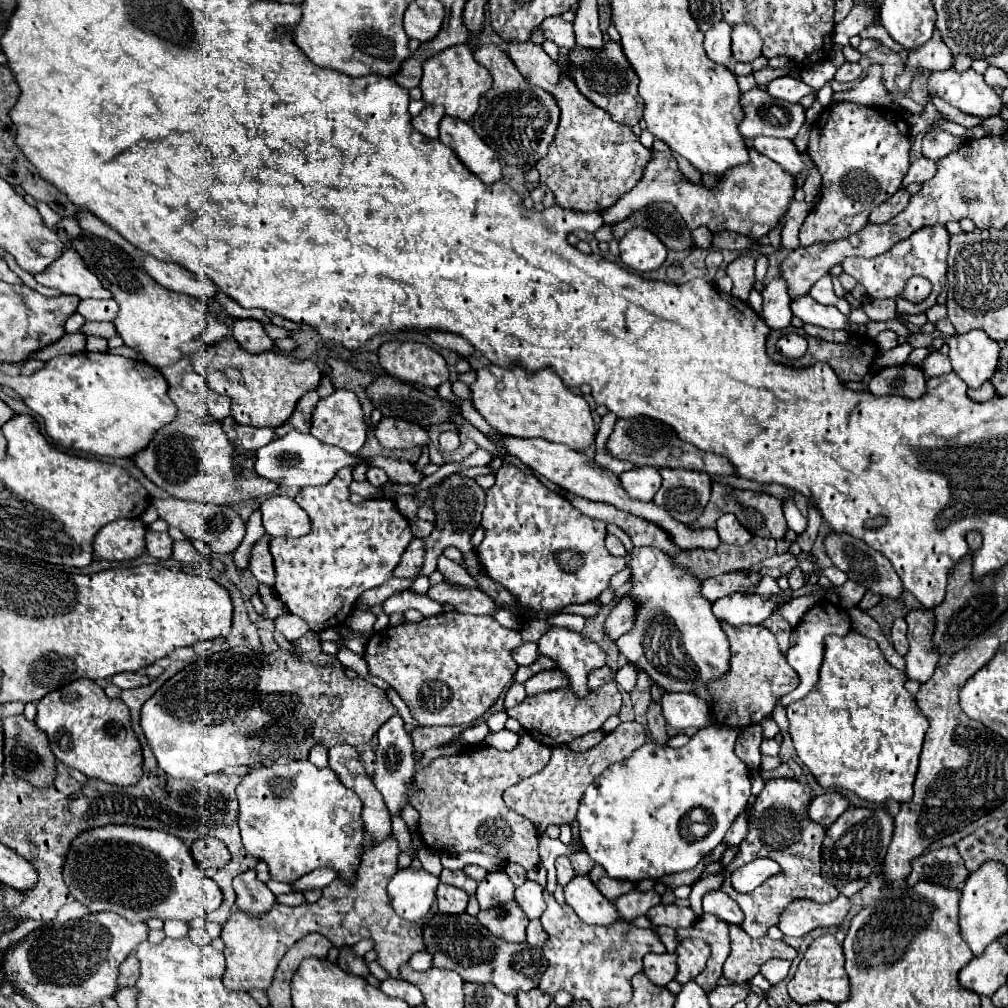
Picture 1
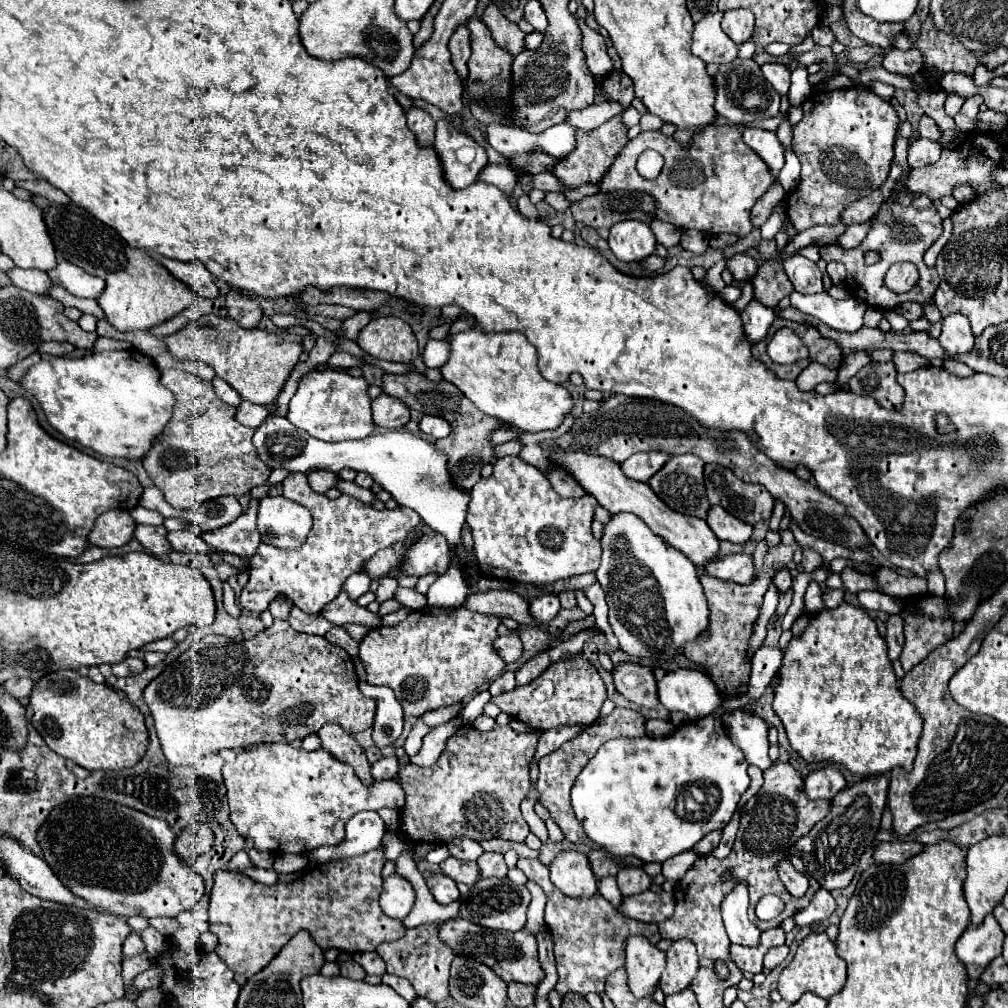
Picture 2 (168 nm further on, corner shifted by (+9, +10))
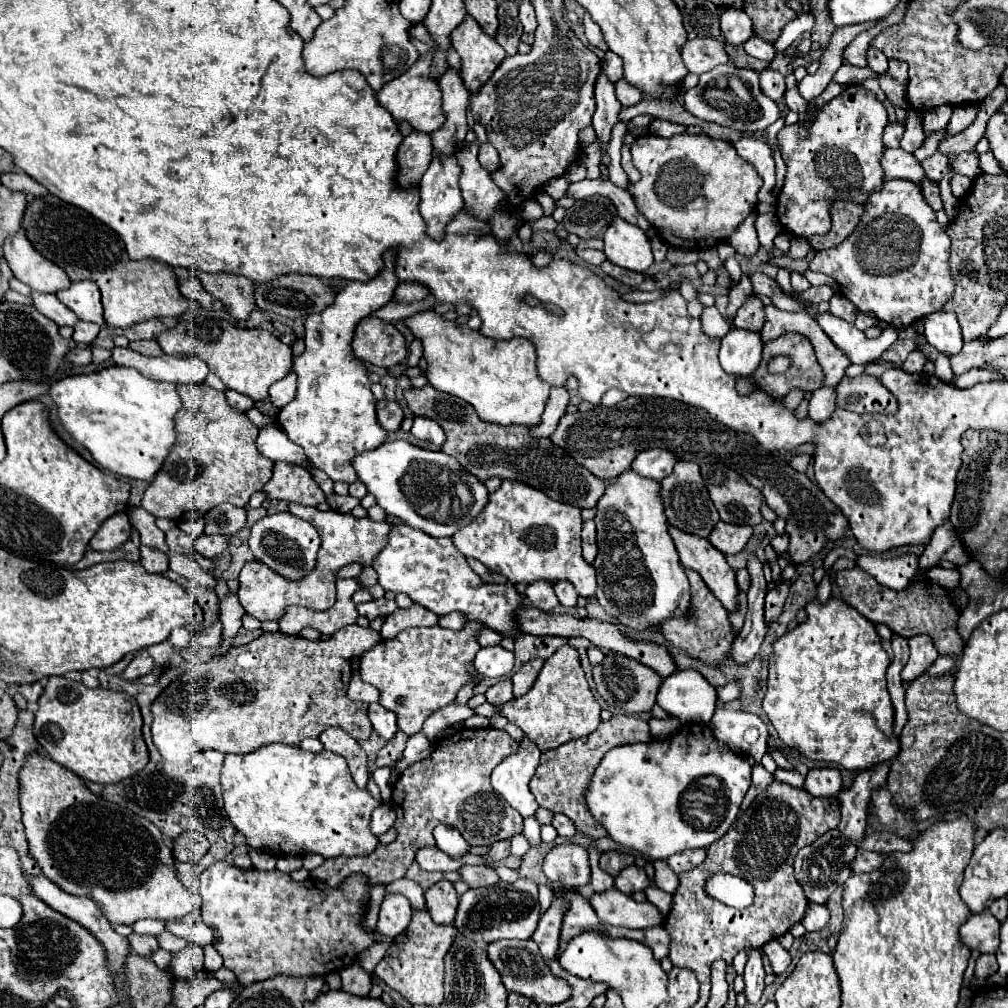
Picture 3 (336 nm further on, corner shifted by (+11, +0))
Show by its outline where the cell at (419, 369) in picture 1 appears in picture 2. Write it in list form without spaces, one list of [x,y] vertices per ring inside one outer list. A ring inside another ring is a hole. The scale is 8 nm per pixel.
[[[393,316],[371,320],[359,332],[355,342],[361,350],[379,360],[411,364],[419,356],[417,338],[411,326]]]

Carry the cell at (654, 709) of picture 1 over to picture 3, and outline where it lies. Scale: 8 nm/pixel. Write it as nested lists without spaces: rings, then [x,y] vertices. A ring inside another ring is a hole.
[[[607,652],[603,662],[593,666],[593,682],[597,686],[599,696],[609,706],[613,706],[615,710],[625,712],[625,714],[649,712],[655,704],[655,696],[657,696],[657,690],[661,686],[661,680],[663,678],[655,670],[651,670],[649,666],[645,666],[645,664],[633,660],[633,658],[613,654],[613,652]]]

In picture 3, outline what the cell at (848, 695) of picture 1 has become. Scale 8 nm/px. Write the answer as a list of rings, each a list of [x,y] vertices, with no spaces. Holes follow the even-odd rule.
[[[831,596],[827,602],[821,602],[817,598],[809,600],[805,604],[805,612],[807,612],[805,622],[797,624],[793,630],[789,630],[781,638],[777,638],[775,644],[773,644],[773,654],[769,656],[769,680],[767,680],[769,690],[763,698],[763,710],[767,712],[767,716],[771,720],[771,724],[775,726],[779,738],[789,748],[795,748],[801,756],[805,756],[809,760],[823,760],[823,762],[841,764],[847,770],[865,770],[865,768],[871,768],[873,764],[893,760],[899,754],[899,740],[893,736],[893,706],[891,706],[891,698],[889,698],[889,692],[887,692],[887,680],[885,680],[889,656],[881,646],[881,638],[877,634],[875,624],[869,622],[865,616],[861,616],[853,606],[849,606],[847,602],[843,602],[841,598],[835,598],[835,596]]]

